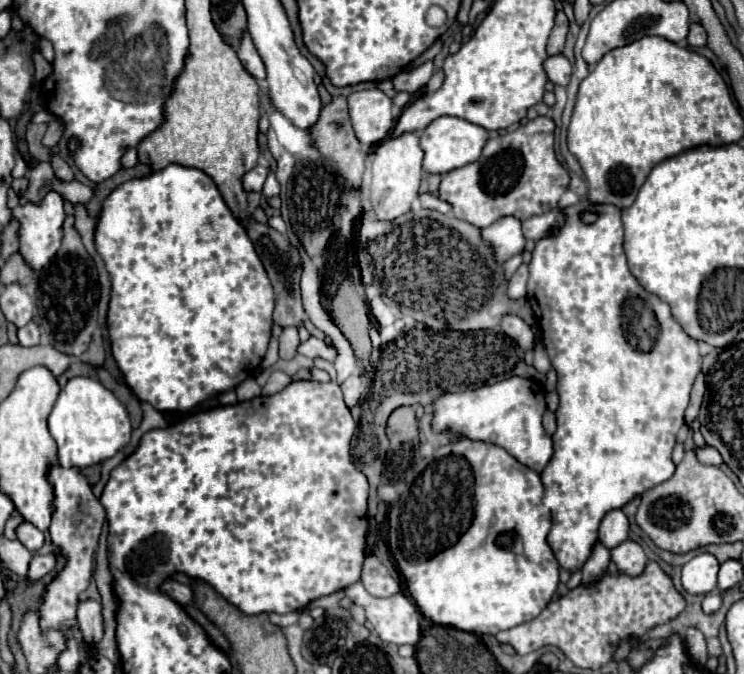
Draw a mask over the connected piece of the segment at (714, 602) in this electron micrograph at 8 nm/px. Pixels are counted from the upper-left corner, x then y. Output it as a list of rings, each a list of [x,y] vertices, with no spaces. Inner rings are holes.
[[[709,593],[709,595],[705,595],[705,599],[703,599],[703,611],[705,611],[707,615],[717,613],[717,611],[721,609],[721,603],[723,603],[723,599],[721,599],[719,593]]]

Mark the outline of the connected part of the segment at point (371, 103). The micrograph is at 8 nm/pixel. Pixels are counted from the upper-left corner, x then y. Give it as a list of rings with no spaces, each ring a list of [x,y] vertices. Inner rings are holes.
[[[363,89],[349,95],[349,117],[361,145],[373,147],[381,143],[391,127],[391,99],[379,89]]]

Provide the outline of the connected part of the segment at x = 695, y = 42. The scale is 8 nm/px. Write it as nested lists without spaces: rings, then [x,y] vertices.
[[[691,23],[689,27],[689,35],[687,35],[687,41],[691,47],[703,47],[707,43],[707,35],[705,35],[705,29],[699,25],[699,23]]]

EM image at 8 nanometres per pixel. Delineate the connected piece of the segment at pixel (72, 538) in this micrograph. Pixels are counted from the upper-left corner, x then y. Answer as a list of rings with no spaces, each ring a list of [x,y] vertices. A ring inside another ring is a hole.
[[[51,465],[47,471],[47,481],[53,487],[53,515],[51,515],[51,543],[57,547],[57,553],[65,559],[65,567],[57,573],[57,577],[45,587],[39,605],[39,627],[41,631],[61,629],[69,631],[77,625],[77,605],[79,595],[89,587],[93,553],[99,543],[99,535],[105,523],[105,509],[93,495],[91,485],[85,475],[77,471],[77,467],[61,467]]]

